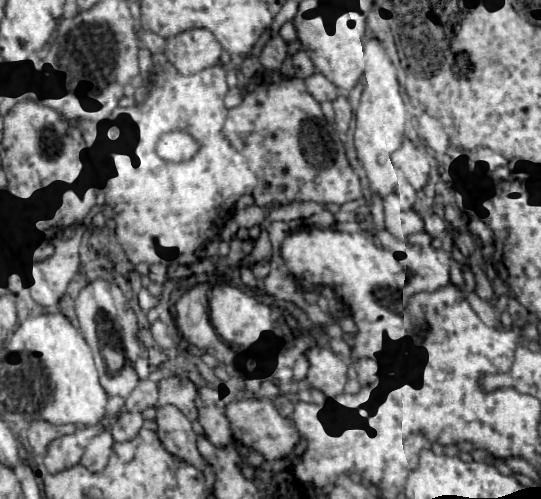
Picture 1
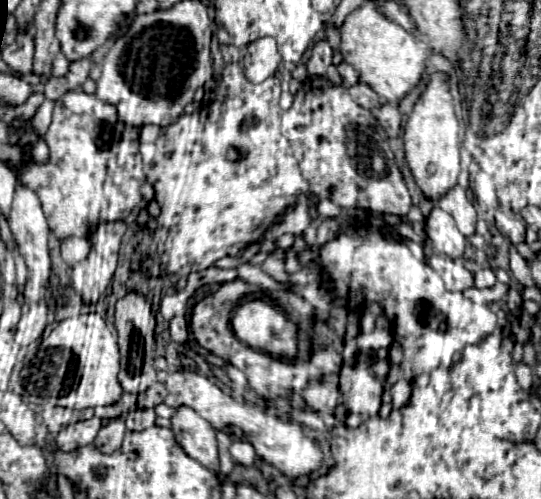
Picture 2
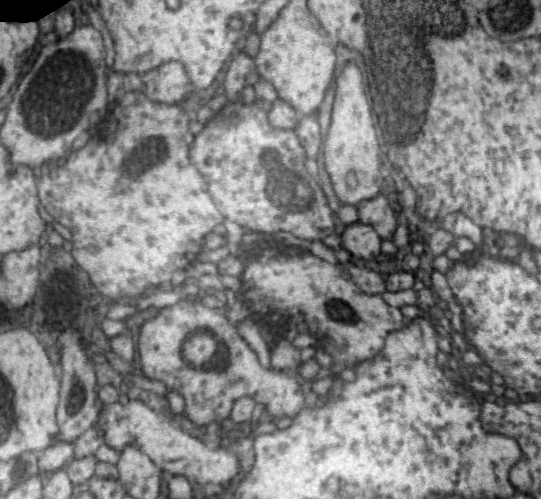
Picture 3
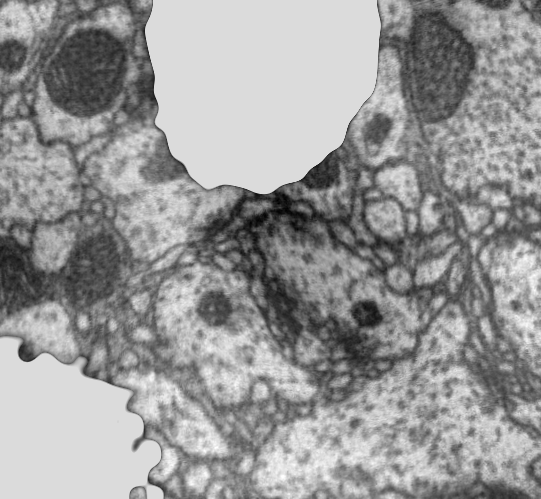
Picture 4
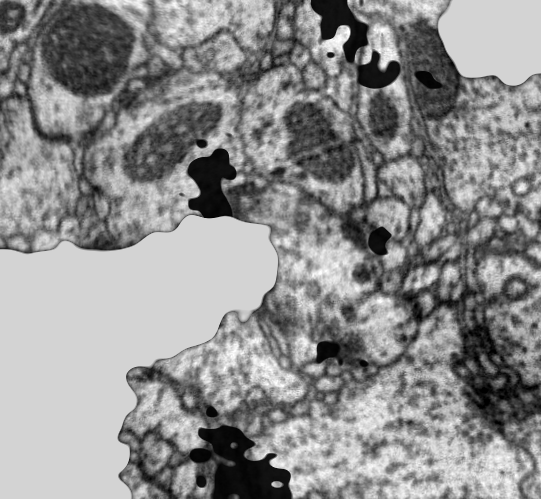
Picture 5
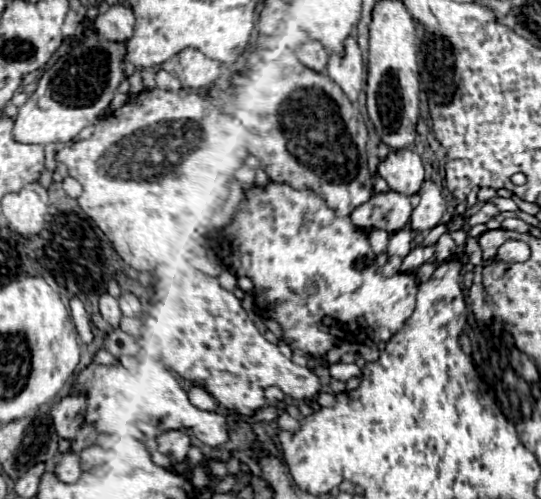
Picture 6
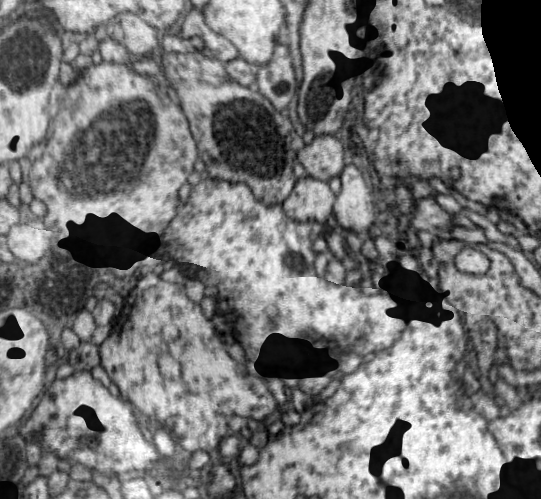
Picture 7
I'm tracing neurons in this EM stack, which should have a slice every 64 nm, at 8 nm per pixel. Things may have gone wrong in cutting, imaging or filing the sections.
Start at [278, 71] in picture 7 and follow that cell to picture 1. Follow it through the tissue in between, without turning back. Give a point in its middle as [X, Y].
[341, 105]

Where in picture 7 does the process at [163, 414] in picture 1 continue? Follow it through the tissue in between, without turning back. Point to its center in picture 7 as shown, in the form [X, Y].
[136, 495]

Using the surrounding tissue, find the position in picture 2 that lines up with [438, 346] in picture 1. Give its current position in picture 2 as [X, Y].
[470, 404]

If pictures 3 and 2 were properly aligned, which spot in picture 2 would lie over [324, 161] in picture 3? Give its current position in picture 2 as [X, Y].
[403, 137]

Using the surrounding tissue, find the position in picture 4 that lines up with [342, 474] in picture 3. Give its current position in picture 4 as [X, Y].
[351, 461]

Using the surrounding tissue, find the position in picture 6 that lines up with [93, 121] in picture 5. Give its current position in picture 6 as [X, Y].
[76, 128]

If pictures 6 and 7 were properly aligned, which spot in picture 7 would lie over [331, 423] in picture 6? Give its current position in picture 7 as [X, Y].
[288, 442]

